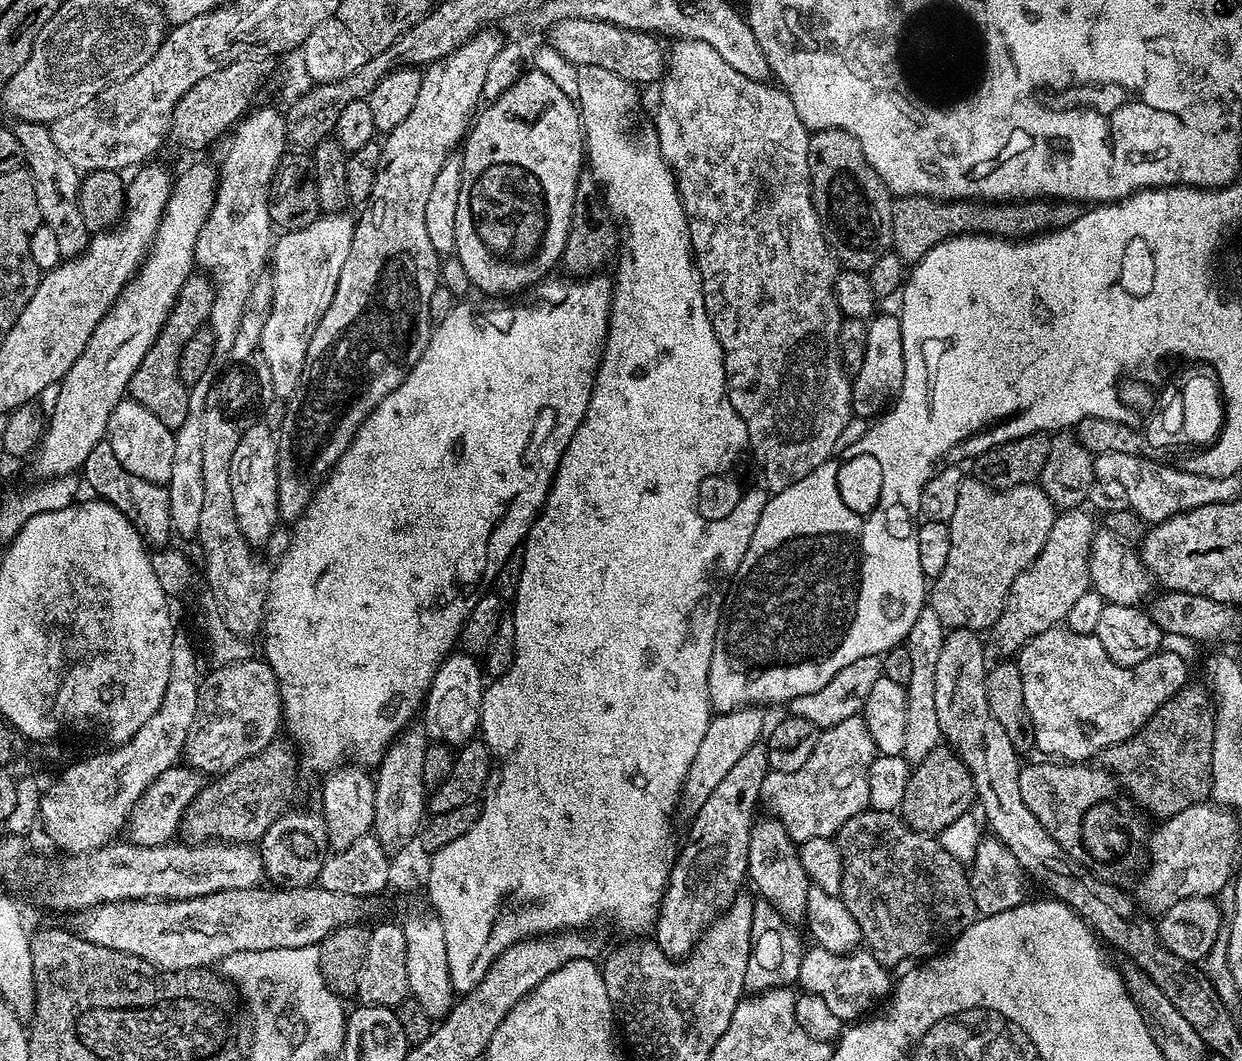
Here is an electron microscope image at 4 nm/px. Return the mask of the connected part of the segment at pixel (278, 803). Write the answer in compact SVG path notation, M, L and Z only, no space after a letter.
M291 739L271 740L261 752L246 758L246 762L205 783L180 824L183 839L207 842L219 838L225 842L255 845L291 805L288 803L296 792L296 752L298 756L297 745Z

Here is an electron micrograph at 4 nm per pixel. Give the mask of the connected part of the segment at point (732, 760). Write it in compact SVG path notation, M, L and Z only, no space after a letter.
M749 706L735 708L733 712L722 712L709 719L706 734L698 746L698 754L694 754L694 762L690 762L690 770L684 779L684 788L680 791L678 808L681 813L685 812L685 817L696 816L702 802L706 802L710 794L714 794L714 789L722 783L722 778L726 778L726 774L730 774L730 770L738 763L738 758L742 758L742 754L746 754L750 746L761 743L766 732L764 712L763 707Z

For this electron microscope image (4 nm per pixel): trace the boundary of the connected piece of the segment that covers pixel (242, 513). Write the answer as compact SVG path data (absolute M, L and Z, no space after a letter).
M263 422L252 424L241 431L238 450L234 450L234 458L230 466L230 488L234 498L234 514L242 534L253 549L267 542L281 523L278 506L278 436Z

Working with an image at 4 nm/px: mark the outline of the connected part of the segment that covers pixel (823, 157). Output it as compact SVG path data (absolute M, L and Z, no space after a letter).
M823 128L821 132L812 132L811 135L809 135L808 173L810 174L810 182L812 183L812 201L816 207L816 212L820 215L820 225L824 228L824 236L828 240L829 248L832 249L837 261L839 261L845 269L867 273L868 269L874 266L874 262L878 262L878 258L885 256L892 246L893 193L888 191L888 187L882 182L882 178L878 178L874 166L870 166L870 162L866 162L866 154L862 154L862 146L858 146L858 142L851 134L838 130L837 128Z

